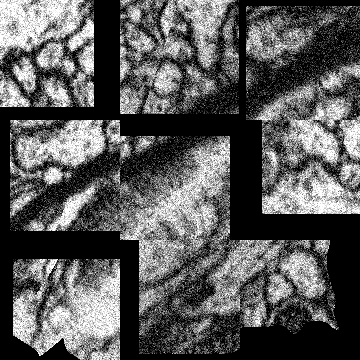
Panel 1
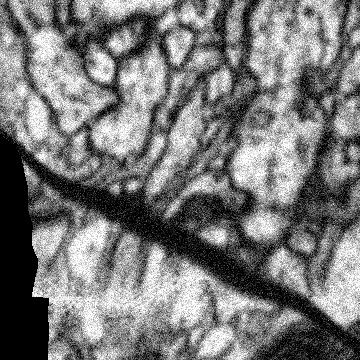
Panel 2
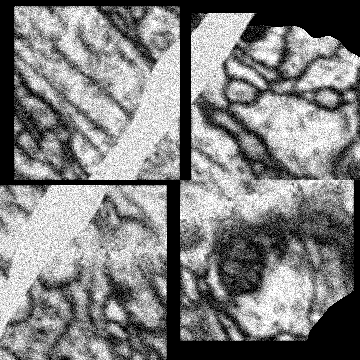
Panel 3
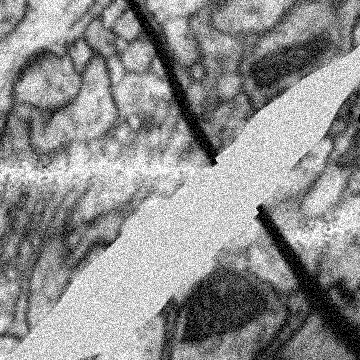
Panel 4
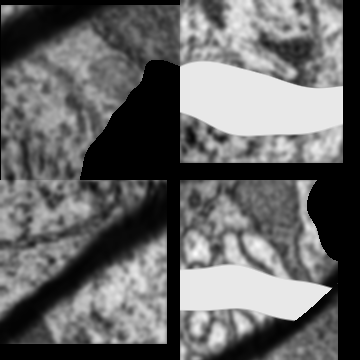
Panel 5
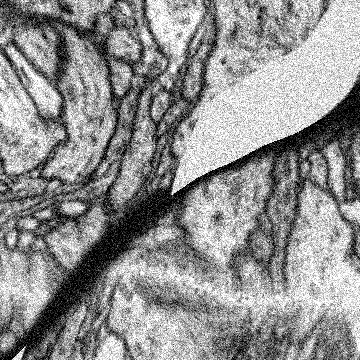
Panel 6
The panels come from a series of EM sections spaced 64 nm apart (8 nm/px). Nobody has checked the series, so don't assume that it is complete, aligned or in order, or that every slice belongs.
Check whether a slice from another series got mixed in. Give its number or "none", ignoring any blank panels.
5

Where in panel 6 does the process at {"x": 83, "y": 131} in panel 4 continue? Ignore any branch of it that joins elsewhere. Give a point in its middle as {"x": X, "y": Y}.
{"x": 91, "y": 119}

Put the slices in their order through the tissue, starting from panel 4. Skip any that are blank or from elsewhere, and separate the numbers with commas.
4, 1, 2, 6, 3

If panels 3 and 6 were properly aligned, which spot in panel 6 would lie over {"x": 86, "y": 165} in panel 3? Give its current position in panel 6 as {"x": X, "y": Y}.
{"x": 173, "y": 147}

